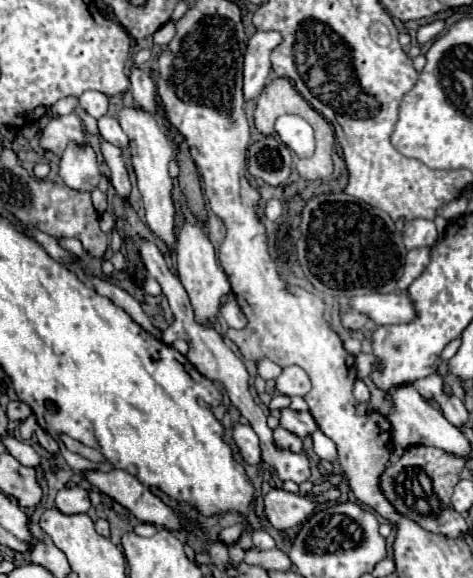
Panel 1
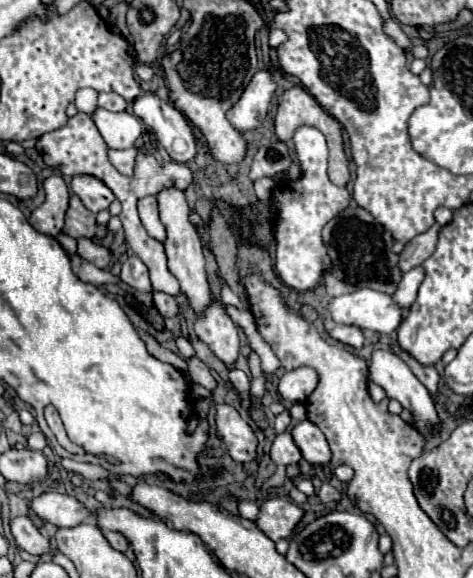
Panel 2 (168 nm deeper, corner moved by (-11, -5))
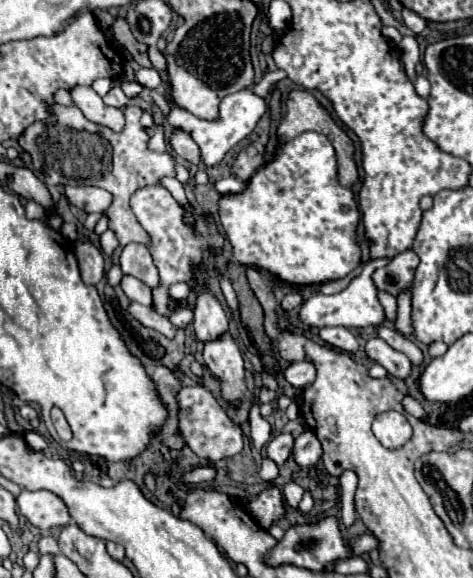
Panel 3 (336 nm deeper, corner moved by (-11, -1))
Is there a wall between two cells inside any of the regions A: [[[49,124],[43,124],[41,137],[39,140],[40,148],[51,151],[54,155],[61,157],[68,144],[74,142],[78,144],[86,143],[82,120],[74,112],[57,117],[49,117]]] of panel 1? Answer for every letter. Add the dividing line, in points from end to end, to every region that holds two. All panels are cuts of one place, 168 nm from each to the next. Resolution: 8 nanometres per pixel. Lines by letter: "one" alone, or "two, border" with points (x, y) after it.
A: one

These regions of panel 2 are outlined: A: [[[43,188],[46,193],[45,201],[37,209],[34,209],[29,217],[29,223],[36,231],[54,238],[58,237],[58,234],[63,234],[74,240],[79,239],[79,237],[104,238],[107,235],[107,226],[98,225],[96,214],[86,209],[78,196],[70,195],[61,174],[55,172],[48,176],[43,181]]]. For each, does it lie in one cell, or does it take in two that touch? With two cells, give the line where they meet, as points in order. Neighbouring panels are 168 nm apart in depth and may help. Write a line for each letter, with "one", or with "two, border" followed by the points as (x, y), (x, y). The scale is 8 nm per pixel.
A: two, border (71, 196), (68, 200), (61, 233)

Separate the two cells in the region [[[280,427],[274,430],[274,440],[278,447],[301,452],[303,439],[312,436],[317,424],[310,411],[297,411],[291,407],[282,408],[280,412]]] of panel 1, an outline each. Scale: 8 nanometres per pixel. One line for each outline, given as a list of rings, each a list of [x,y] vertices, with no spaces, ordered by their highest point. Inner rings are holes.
[[[286,407],[282,408],[280,413],[280,427],[297,434],[300,438],[312,436],[318,427],[310,411],[297,411]]]
[[[278,427],[274,430],[274,440],[278,447],[290,450],[291,452],[301,452],[303,450],[303,438],[285,430],[285,428]]]

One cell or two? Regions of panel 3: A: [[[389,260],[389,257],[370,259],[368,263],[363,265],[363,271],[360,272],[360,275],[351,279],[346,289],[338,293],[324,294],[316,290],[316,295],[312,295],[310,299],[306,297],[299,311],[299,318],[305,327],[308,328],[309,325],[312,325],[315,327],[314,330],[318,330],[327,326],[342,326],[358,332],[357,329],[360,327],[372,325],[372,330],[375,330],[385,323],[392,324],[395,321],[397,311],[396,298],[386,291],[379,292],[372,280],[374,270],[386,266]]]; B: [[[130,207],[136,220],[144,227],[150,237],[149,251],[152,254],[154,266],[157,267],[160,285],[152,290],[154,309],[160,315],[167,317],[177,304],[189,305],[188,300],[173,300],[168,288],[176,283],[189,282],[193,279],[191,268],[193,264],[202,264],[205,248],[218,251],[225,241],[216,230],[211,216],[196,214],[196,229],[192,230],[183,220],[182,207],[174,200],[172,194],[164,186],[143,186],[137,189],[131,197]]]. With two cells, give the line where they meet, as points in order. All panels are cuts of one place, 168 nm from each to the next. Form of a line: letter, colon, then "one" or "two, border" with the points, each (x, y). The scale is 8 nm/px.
A: two, border (379, 292), (378, 300), (383, 307), (387, 322)
B: one

